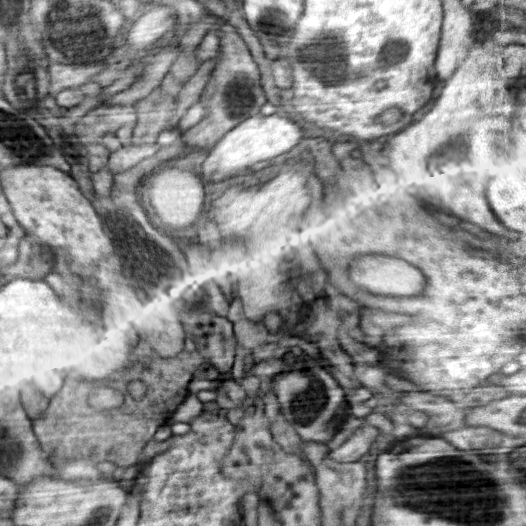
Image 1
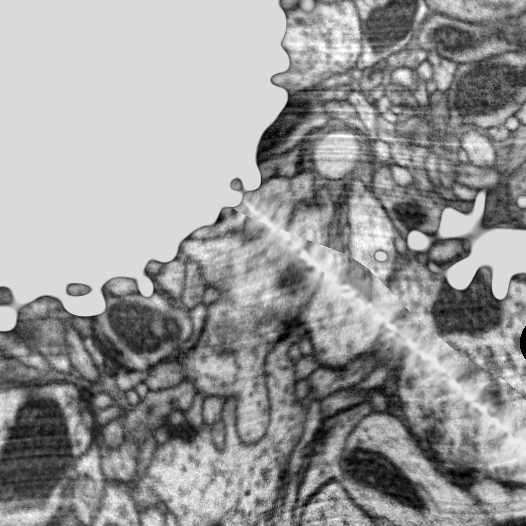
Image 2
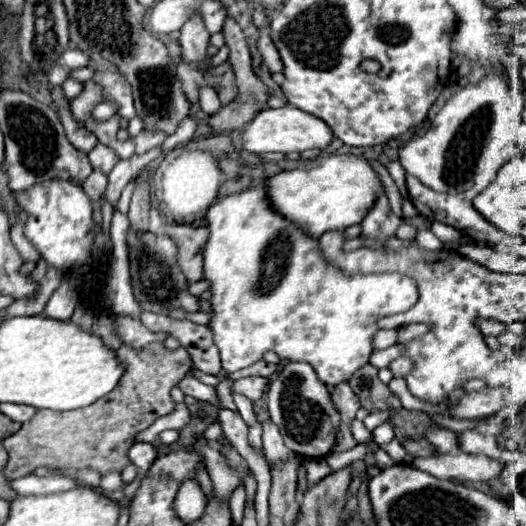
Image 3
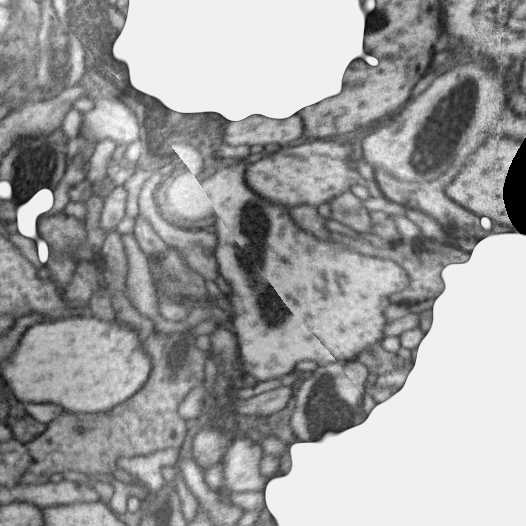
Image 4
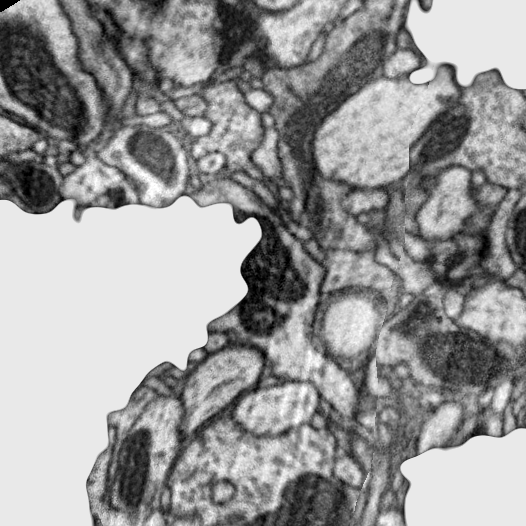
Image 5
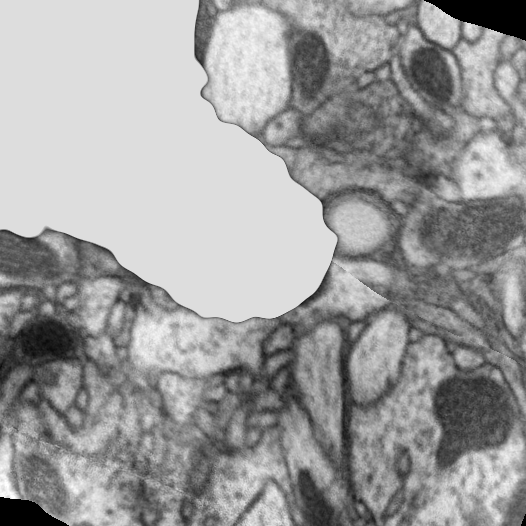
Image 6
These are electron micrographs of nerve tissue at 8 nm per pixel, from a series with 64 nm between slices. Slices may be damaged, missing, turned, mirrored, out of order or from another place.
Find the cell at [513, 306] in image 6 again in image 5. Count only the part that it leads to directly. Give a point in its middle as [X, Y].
[433, 435]

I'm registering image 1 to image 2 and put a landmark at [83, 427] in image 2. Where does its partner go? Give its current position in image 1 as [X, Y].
[423, 446]

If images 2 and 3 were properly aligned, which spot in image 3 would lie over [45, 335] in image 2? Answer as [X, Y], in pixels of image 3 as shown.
[326, 510]

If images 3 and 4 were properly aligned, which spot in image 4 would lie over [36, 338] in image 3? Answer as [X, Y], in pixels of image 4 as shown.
[56, 338]

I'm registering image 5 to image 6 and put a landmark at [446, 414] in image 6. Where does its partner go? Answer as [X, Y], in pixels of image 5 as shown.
[292, 500]

